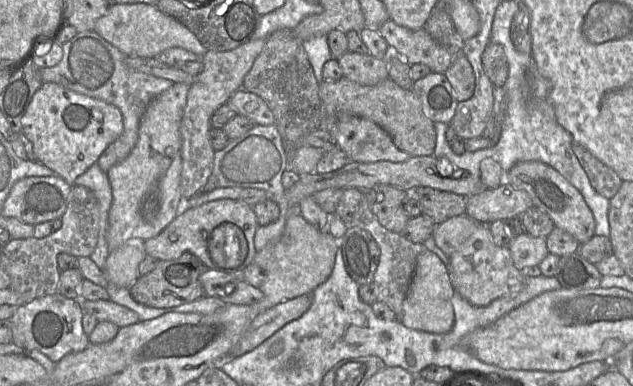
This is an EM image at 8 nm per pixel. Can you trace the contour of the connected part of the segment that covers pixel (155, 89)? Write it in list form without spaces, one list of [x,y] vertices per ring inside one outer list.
[[[93,31],[78,32],[62,44],[62,50],[62,59],[56,66],[39,69],[42,82],[56,83],[68,90],[104,101],[117,107],[122,114],[122,134],[103,151],[97,161],[100,169],[107,174],[112,166],[127,158],[134,148],[140,120],[148,105],[174,83],[127,67],[124,59],[128,56]]]

